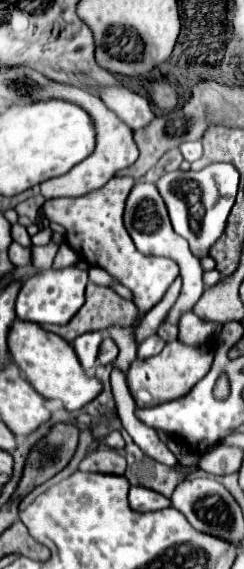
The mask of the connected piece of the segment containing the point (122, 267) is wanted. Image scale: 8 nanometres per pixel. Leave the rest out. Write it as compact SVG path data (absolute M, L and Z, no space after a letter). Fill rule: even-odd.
M112 177L104 187L100 187L98 191L92 191L84 197L48 199L44 203L46 217L50 221L60 223L66 229L66 237L68 237L70 247L76 249L76 253L82 259L86 259L90 265L94 265L94 267L98 265L98 267L106 269L116 281L120 281L124 287L128 287L132 291L132 301L138 307L138 315L136 315L134 323L130 327L112 325L106 329L110 339L120 349L116 365L124 373L126 373L128 365L136 359L136 337L134 337L136 327L140 325L142 317L164 297L164 293L168 291L172 281L178 277L178 265L172 259L142 255L136 249L136 245L132 243L128 231L124 229L122 211L124 211L124 203L126 203L126 197L128 197L132 185L134 185L132 177Z

